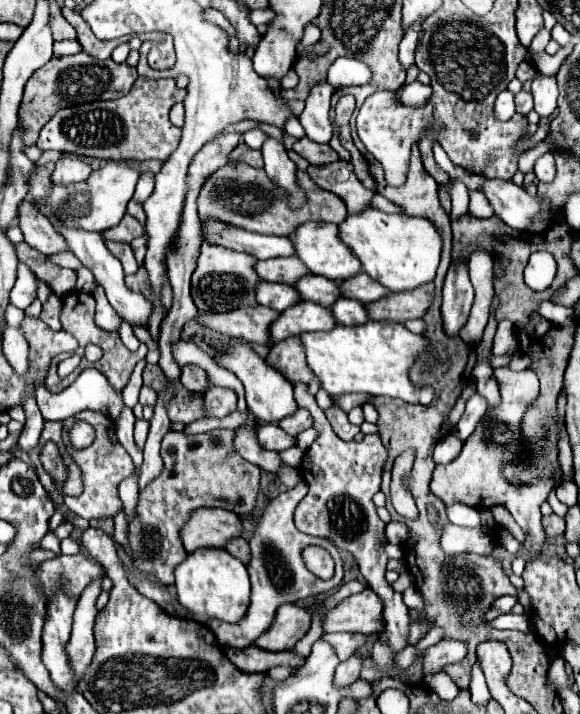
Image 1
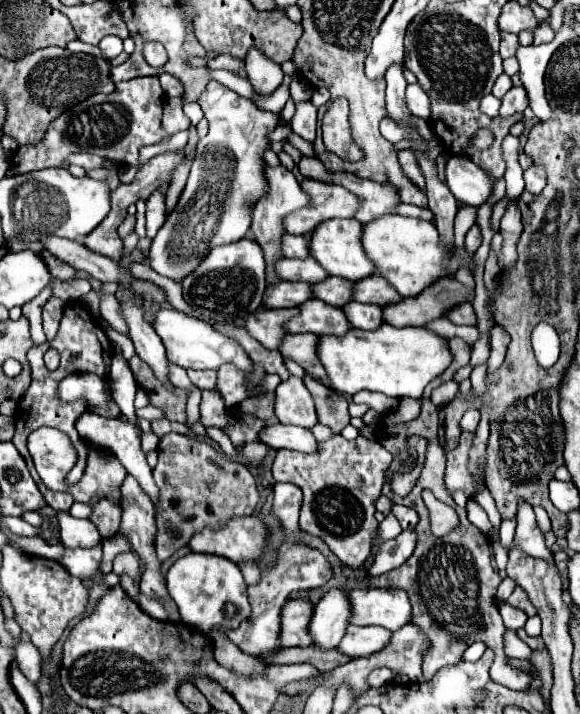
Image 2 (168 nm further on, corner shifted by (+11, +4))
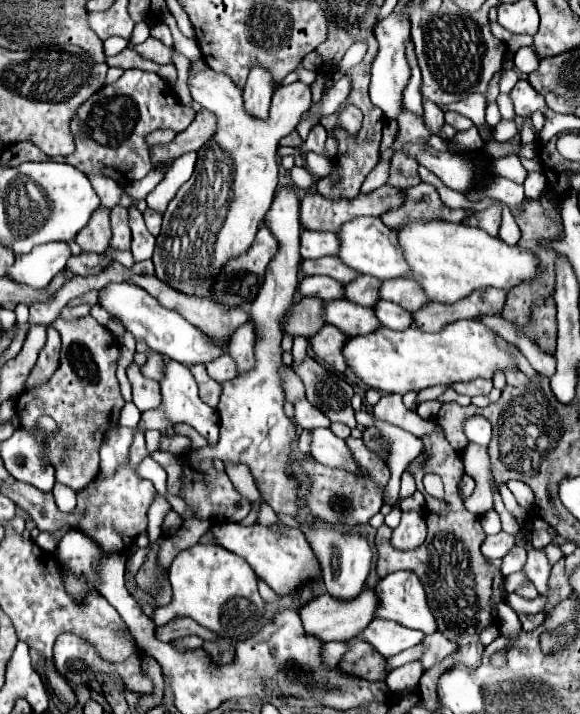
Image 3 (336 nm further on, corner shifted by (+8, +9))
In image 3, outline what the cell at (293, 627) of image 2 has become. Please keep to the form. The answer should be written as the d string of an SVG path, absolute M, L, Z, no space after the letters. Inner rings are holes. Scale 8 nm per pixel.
M365 587L363 593L359 593L359 599L355 599L355 601L335 601L335 597L331 597L331 595L321 595L321 597L309 601L299 611L299 615L301 615L305 631L327 643L327 641L349 641L349 639L357 637L375 619L375 609L377 609L375 591Z

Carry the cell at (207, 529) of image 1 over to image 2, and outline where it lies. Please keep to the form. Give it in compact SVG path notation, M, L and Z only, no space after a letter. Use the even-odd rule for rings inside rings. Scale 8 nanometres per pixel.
M258 516L230 518L222 528L204 528L196 532L188 546L192 552L210 552L232 562L256 560L264 548L266 526Z

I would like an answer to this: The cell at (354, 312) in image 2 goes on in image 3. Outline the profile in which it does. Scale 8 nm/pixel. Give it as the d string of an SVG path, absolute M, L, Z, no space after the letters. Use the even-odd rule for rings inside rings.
M379 301L375 305L375 313L377 319L381 321L381 325L389 327L389 329L409 329L413 327L413 313L409 313L407 309L391 303L391 301Z

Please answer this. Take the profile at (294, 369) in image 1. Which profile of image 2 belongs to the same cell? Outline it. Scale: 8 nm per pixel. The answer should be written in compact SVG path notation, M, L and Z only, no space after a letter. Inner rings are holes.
M286 334L280 342L278 352L284 358L290 358L296 364L300 364L306 370L306 374L314 372L314 376L316 376L316 372L318 372L316 378L322 380L322 378L326 378L326 372L324 372L320 360L316 358L316 342L318 342L316 334ZM316 366L318 366L318 370L312 370Z

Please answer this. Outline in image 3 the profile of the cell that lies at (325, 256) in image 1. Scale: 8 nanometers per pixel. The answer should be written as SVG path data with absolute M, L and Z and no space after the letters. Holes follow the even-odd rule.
M357 217L355 221L345 223L343 229L339 231L339 239L341 239L341 251L339 251L341 261L347 263L349 267L357 269L359 273L373 275L381 281L391 279L391 277L409 277L411 275L411 267L407 265L407 261L403 257L403 249L399 249L395 231L389 229L387 225L383 225L383 221L379 221L379 217Z

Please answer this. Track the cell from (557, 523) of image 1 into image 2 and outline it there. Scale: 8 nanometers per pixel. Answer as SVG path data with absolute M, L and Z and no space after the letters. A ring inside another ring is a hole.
M520 504L518 506L518 528L514 536L514 546L522 548L526 554L534 558L544 558L546 562L554 562L552 552L544 546L544 534L536 524L536 516L530 504Z

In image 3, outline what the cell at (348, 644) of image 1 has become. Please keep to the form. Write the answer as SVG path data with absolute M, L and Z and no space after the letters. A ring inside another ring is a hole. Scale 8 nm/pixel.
M373 619L361 633L361 637L369 641L387 659L409 647L415 647L417 643L423 641L423 635L425 635L423 631L407 629L387 619Z

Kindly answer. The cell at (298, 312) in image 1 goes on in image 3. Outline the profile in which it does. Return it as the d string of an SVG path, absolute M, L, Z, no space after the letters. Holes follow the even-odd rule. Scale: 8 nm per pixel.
M337 299L325 305L323 317L327 323L339 327L347 335L363 335L373 333L381 325L375 321L375 313L371 313L371 307L355 305L347 299Z

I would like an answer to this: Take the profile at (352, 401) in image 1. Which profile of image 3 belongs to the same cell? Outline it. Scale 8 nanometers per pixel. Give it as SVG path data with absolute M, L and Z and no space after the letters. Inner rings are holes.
M383 395L379 399L379 403L373 407L373 415L375 415L375 419L381 419L381 421L391 423L395 427L401 427L417 437L431 435L433 431L443 433L441 425L437 425L435 421L431 421L431 419L425 421L417 413L405 409L401 395Z

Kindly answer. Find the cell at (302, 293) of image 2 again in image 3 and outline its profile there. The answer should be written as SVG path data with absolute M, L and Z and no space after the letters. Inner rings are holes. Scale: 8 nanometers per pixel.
M305 277L299 285L303 297L319 297L325 303L343 297L343 283L333 277Z

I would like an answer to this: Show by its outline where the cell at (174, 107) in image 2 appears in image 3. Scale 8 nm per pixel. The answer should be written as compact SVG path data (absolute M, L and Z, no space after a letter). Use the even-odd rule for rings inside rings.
M159 129L151 134L149 134L146 138L147 147L151 149L151 147L155 147L155 145L165 145L169 142L171 142L176 135L176 132L174 132L171 129Z

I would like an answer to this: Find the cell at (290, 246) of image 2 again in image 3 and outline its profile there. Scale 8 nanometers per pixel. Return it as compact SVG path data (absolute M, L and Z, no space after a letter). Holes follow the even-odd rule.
M303 231L301 233L301 257L319 259L339 253L339 237L335 233L323 231Z

